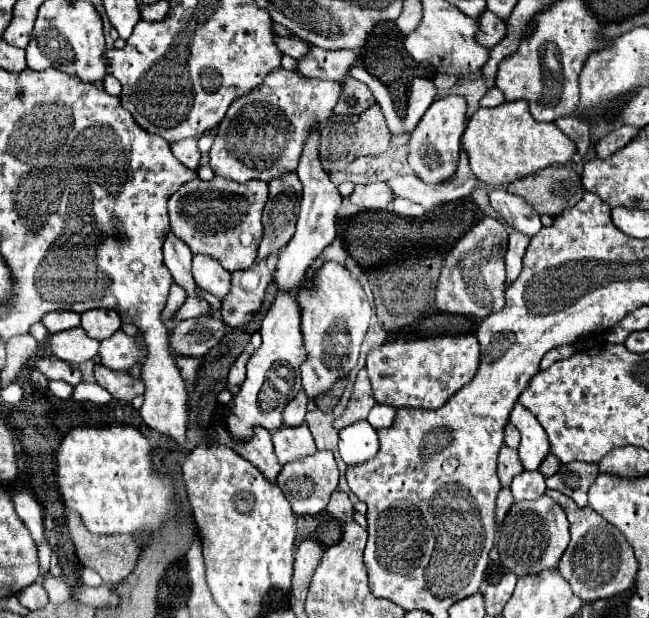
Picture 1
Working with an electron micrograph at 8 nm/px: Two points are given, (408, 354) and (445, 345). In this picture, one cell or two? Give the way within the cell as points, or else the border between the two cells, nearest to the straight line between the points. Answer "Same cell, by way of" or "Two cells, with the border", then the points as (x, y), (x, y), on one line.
Same cell, by way of (427, 345)

